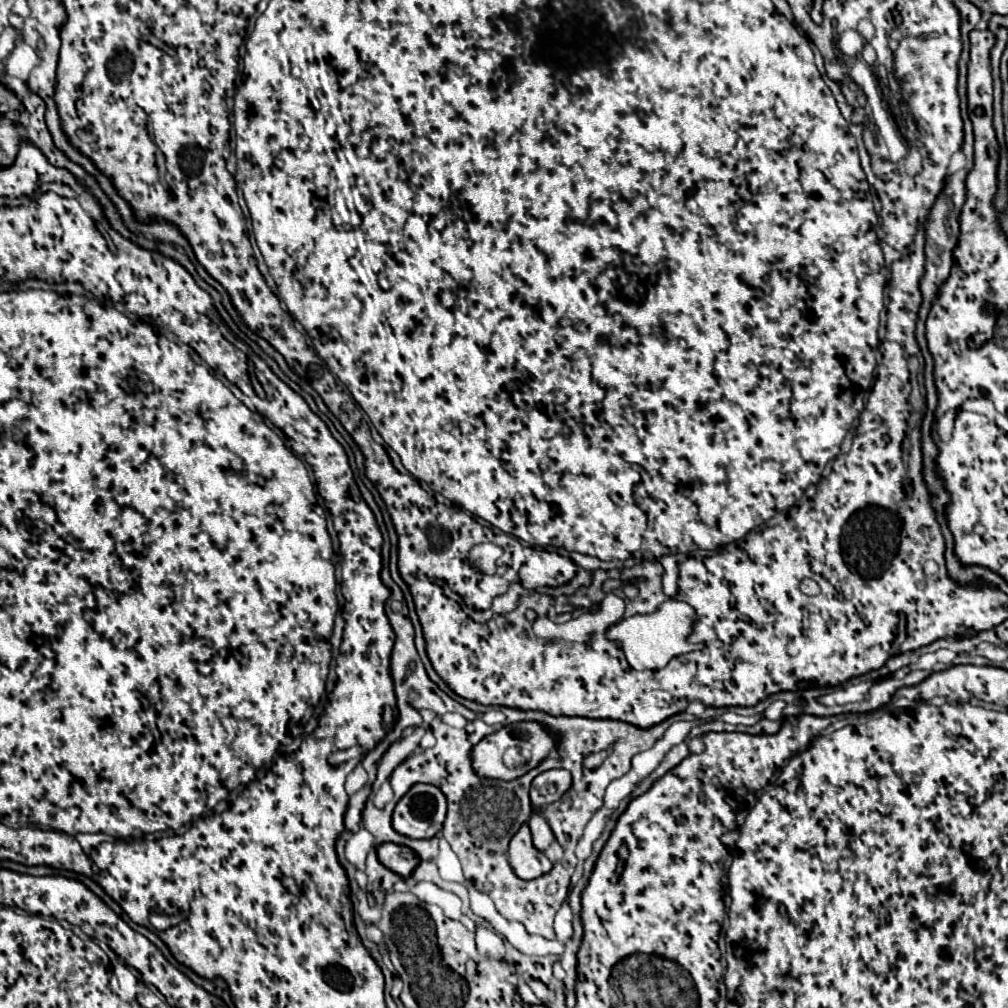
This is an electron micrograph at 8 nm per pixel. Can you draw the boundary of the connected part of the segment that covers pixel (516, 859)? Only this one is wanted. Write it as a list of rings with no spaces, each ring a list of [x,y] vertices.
[[[524,824],[510,840],[510,848],[508,848],[508,860],[512,870],[522,878],[522,880],[534,880],[540,878],[544,874],[548,874],[552,870],[552,862],[542,856],[542,852],[538,852],[532,846],[532,836],[530,836],[530,828],[528,824]]]

